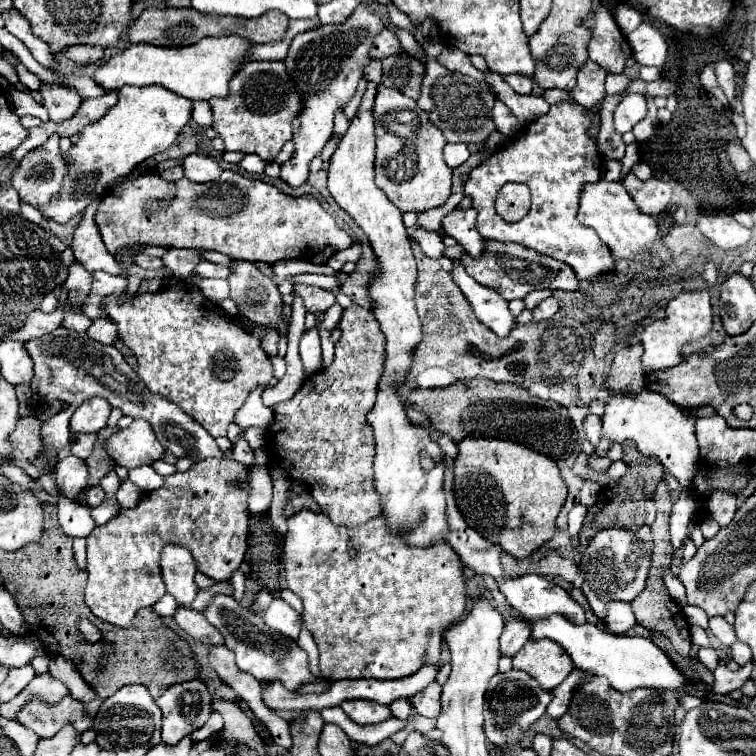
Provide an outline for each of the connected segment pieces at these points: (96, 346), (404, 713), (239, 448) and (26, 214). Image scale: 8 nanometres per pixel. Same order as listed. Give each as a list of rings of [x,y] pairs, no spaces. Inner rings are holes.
[[[60,326],[54,332],[32,338],[26,342],[28,354],[34,360],[34,378],[32,378],[32,400],[38,400],[42,404],[64,400],[68,402],[68,408],[52,416],[42,424],[42,440],[44,450],[38,454],[42,456],[46,450],[54,448],[60,452],[66,442],[70,442],[70,432],[64,432],[64,422],[70,420],[70,414],[84,402],[94,396],[100,396],[110,402],[112,408],[120,408],[124,416],[130,418],[144,418],[152,424],[160,444],[168,448],[176,458],[190,456],[192,460],[200,458],[216,458],[224,460],[224,452],[218,448],[216,440],[198,424],[194,422],[182,408],[172,404],[166,398],[150,394],[138,374],[124,362],[122,354],[114,346],[104,346],[100,342],[94,342],[86,336],[86,332],[72,332]]]
[[[396,700],[396,702],[392,702],[390,704],[390,708],[392,708],[392,714],[396,716],[396,718],[408,718],[408,714],[412,712],[412,702],[410,700]]]
[[[244,434],[238,438],[238,442],[232,446],[232,458],[236,460],[236,462],[244,462],[244,464],[250,464],[250,466],[254,466],[254,456],[252,456],[252,448],[248,446],[248,442],[246,442],[246,438],[244,438]]]
[[[22,204],[20,216],[26,218],[26,220],[30,220],[30,222],[34,222],[34,224],[42,224],[42,220],[44,220],[44,216],[40,214],[40,210],[36,210],[36,208],[28,206],[28,204]]]

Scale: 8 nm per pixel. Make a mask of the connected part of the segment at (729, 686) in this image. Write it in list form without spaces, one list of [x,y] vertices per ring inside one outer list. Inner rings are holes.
[[[749,661],[745,666],[741,667],[738,672],[732,672],[724,662],[718,662],[716,670],[714,670],[714,686],[712,690],[718,694],[728,694],[732,690],[738,690],[748,678],[751,678],[754,664]]]

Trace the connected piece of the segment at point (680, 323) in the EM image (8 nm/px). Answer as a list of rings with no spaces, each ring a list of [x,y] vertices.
[[[706,290],[702,292],[682,292],[674,300],[666,304],[666,314],[660,320],[654,320],[652,324],[644,326],[640,338],[644,346],[644,356],[642,356],[642,368],[644,374],[650,372],[660,372],[668,370],[684,360],[682,346],[696,342],[704,338],[712,330],[712,306],[710,306],[710,294]]]

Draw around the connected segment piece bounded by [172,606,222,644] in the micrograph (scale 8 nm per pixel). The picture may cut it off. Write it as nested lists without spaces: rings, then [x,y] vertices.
[[[180,606],[180,608],[176,608],[176,612],[174,612],[172,618],[194,640],[198,640],[202,644],[222,644],[220,632],[216,632],[216,628],[204,618],[202,612],[196,612],[196,610]]]

